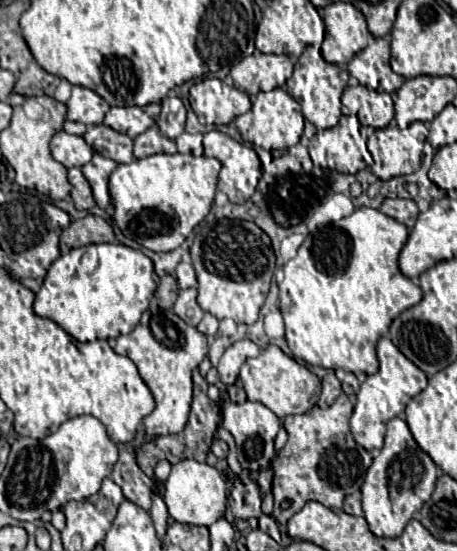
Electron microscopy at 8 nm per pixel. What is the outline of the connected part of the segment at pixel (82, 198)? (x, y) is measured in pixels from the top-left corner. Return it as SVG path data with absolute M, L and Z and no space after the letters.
M69 169L69 183L73 185L71 189L71 199L75 203L75 207L81 211L89 211L95 207L95 199L93 199L93 193L91 193L91 187L85 179L85 175L81 173L81 169Z

